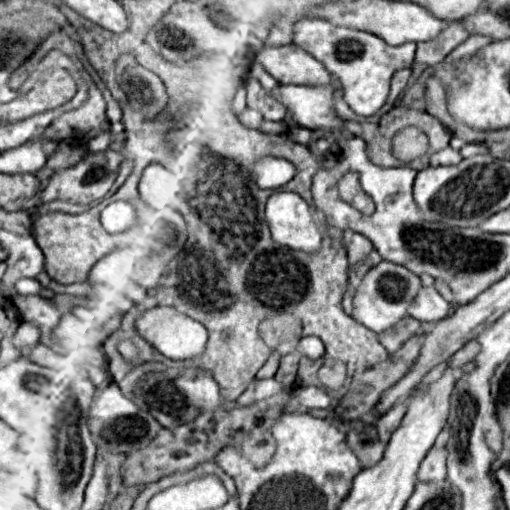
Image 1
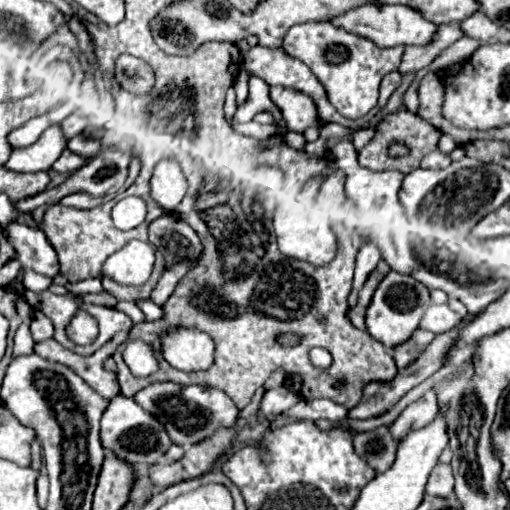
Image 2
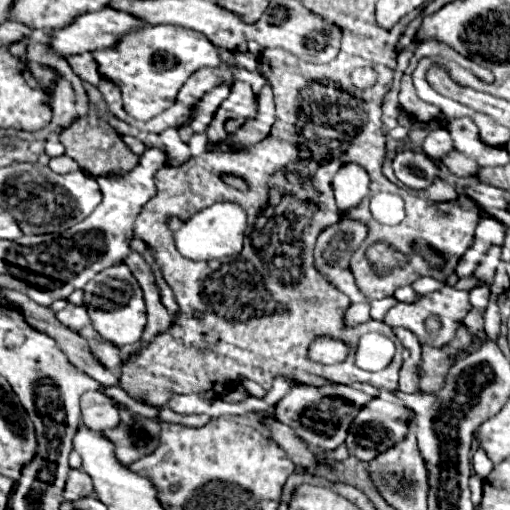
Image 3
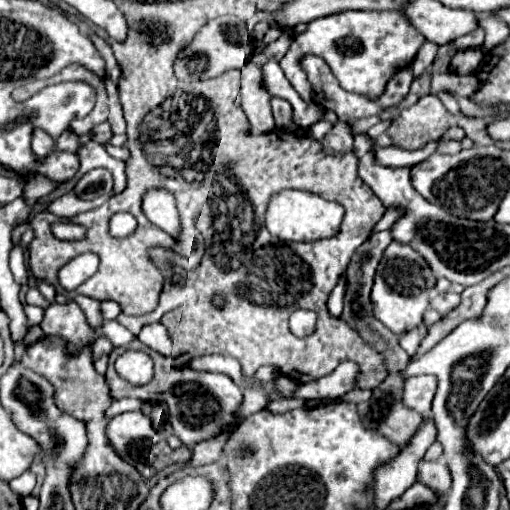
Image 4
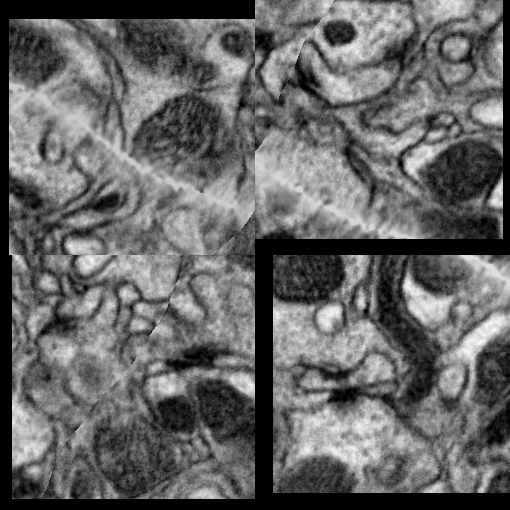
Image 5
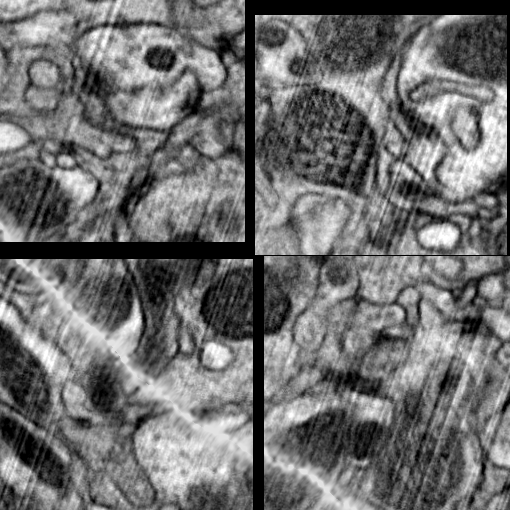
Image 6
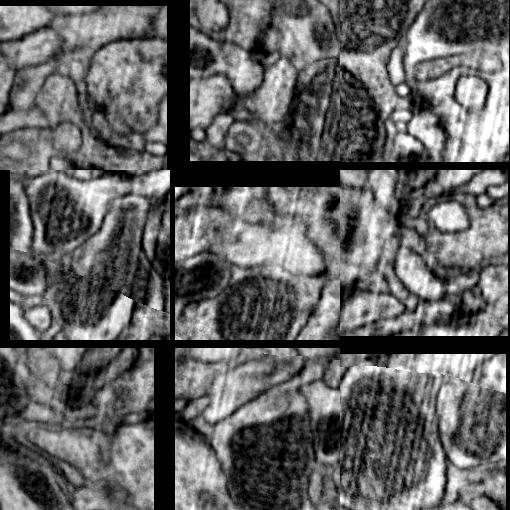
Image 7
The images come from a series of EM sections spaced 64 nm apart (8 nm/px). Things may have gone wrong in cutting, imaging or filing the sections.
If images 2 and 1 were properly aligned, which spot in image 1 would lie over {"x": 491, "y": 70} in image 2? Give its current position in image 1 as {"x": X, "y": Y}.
{"x": 504, "y": 67}

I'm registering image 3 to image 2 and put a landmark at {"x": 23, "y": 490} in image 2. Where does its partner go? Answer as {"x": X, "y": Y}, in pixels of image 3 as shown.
{"x": 496, "y": 486}

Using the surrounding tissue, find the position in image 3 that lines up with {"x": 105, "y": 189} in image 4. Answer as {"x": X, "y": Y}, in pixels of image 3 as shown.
{"x": 401, "y": 172}

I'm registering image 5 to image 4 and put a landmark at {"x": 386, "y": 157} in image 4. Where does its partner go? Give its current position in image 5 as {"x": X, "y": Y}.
{"x": 375, "y": 142}

